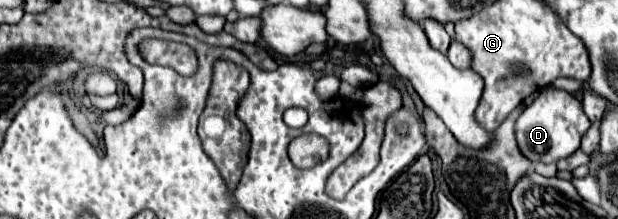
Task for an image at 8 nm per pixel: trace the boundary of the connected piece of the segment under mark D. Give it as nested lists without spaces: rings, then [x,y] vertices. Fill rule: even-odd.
[[[548,87],[540,91],[540,97],[534,99],[530,107],[522,111],[516,121],[516,141],[520,151],[532,163],[556,163],[568,155],[572,155],[580,147],[582,135],[588,131],[590,121],[582,109],[582,101],[578,101],[568,91]]]

